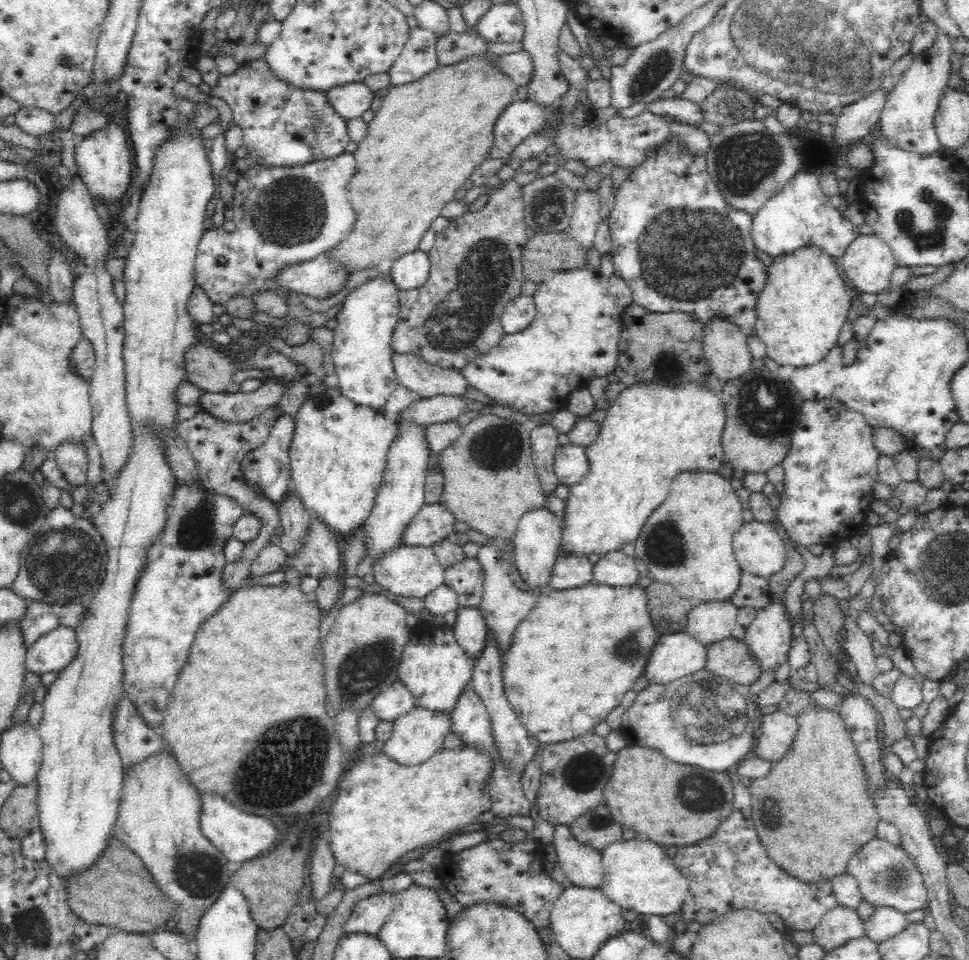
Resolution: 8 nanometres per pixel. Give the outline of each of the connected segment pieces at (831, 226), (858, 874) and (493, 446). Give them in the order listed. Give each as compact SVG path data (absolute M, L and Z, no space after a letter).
M799 170L773 198L753 216L751 237L755 250L777 257L807 246L818 246L831 257L842 257L848 245L860 234L858 225L844 219L824 194L815 173Z
M876 836L861 846L848 861L847 872L858 881L863 900L874 907L888 906L904 915L928 906L923 876L912 857L900 846Z
M482 414L466 424L464 434L438 454L437 466L444 477L439 503L456 517L488 538L513 539L520 517L527 510L544 507L545 492L539 481L530 448L530 424L520 424L493 414Z

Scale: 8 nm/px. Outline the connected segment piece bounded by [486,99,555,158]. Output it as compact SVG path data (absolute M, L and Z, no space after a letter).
M528 99L510 102L494 122L492 148L486 158L507 158L524 138L548 124L554 107L548 109Z

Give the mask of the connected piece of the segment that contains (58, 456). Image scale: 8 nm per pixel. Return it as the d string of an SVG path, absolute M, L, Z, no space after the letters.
M68 440L60 442L54 449L52 455L70 484L74 486L88 485L86 480L88 455L86 455L86 447L83 442Z

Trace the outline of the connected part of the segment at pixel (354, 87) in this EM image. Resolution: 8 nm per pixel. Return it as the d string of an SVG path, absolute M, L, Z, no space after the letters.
M362 81L336 86L324 93L334 111L345 119L360 117L370 108L370 101L374 98L374 91Z

